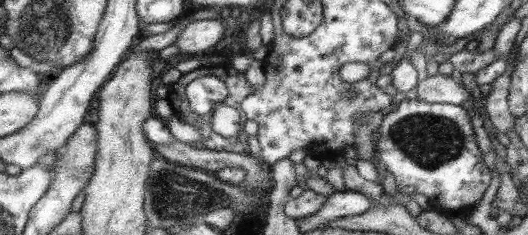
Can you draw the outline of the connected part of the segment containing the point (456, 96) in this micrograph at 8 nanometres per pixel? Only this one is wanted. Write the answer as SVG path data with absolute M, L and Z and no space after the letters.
M439 72L416 83L414 90L416 90L416 100L430 102L430 104L461 106L466 99L470 99L469 92L461 83L455 82L450 75L447 76L447 74Z

